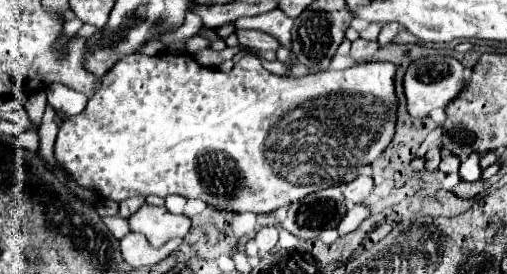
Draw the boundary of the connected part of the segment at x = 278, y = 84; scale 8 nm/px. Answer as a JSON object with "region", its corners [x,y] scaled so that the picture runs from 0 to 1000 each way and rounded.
{"region":[[[316,190],[304,204],[249,197],[201,285],[201,307],[189,328],[189,343],[174,365],[174,387],[154,423],[126,438],[110,496],[107,562],[114,591],[126,599],[126,613],[154,657],[158,679],[178,686],[193,715],[225,737],[241,737],[260,715],[304,708],[304,715],[327,723],[335,708],[347,708],[363,723],[398,730],[426,766],[529,781],[552,752],[568,752],[596,730],[611,701],[694,664],[706,642],[702,606],[734,599],[734,584],[742,584],[765,540],[765,526],[781,489],[781,438],[785,438],[785,358],[777,321],[781,255],[785,248],[773,226],[706,226],[679,255],[639,255],[639,263],[619,263],[619,270],[584,285],[584,277],[544,277],[529,263],[505,204],[481,204],[469,234],[462,234],[454,263],[434,263],[426,248],[398,241],[375,197],[335,197],[335,190]]]}

